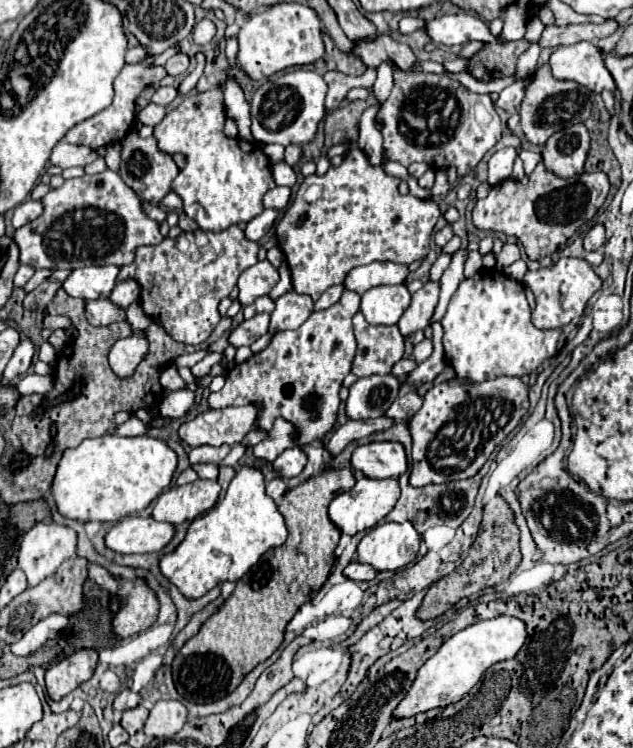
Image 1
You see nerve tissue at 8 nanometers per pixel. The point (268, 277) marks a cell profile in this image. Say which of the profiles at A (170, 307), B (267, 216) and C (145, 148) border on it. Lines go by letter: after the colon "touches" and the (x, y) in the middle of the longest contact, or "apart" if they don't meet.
A: touches (244, 270)
B: apart
C: apart

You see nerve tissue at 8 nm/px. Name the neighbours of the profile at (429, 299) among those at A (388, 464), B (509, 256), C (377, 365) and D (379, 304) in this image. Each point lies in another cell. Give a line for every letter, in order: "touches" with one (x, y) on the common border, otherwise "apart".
A: apart
B: apart
C: touches (400, 332)
D: touches (405, 310)

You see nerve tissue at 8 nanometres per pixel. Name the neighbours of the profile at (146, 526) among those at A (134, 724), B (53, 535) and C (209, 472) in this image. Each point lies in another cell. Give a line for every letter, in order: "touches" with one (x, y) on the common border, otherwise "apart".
A: apart
B: apart
C: apart

